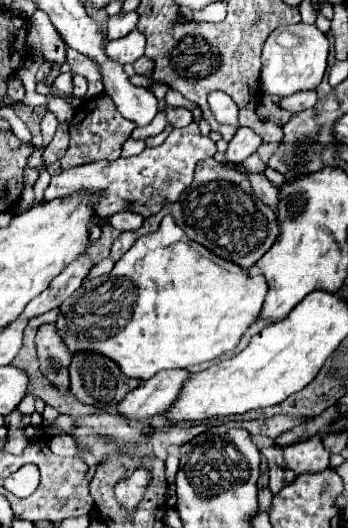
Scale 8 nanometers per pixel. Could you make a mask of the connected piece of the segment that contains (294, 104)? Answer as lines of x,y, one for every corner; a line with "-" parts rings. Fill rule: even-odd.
311,90
311,92
297,92
297,94
291,94
289,98
283,98
279,106
295,114
295,112
299,112
299,110
305,110
305,108
313,106
315,102
317,102
317,92

